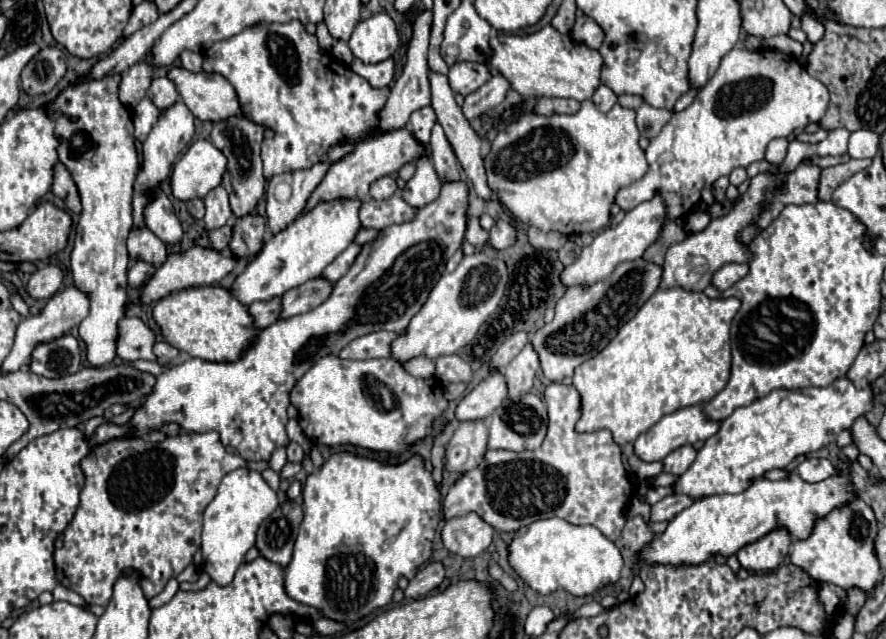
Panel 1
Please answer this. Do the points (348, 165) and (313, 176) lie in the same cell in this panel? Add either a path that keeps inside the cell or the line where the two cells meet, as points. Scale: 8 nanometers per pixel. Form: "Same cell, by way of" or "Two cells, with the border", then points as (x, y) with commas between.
Two cells, with the border (310, 196), (318, 186), (318, 183), (322, 181), (324, 175), (326, 175), (328, 167), (334, 161), (344, 157), (354, 147)

